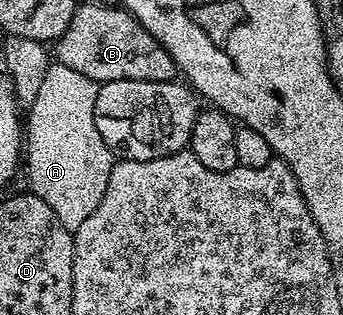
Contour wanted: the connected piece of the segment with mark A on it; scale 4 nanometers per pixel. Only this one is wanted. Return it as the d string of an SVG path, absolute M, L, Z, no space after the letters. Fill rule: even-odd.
M56 64L50 65L47 76L43 76L43 85L39 87L39 96L35 96L35 100L27 108L27 121L23 126L23 158L26 163L29 161L28 189L32 193L38 194L43 200L47 200L51 212L55 212L55 216L59 216L59 224L63 224L63 228L67 228L70 232L75 232L79 228L79 224L83 224L83 220L87 220L87 216L91 216L91 212L95 212L95 208L99 208L99 200L103 200L103 196L107 192L107 180L111 180L111 168L115 161L113 151L103 140L103 136L99 136L99 128L95 128L93 113L95 112L97 87L98 83L91 81L87 76L83 76L83 72L75 72L75 68L67 68Z

